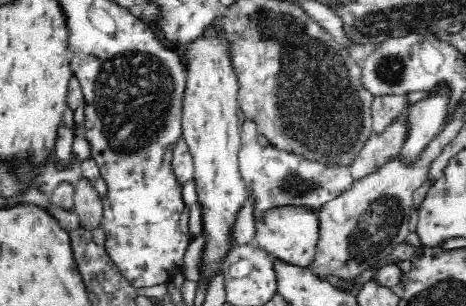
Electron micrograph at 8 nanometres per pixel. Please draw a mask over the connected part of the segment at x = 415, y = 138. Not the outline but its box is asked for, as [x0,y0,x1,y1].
[399,83,450,168]

